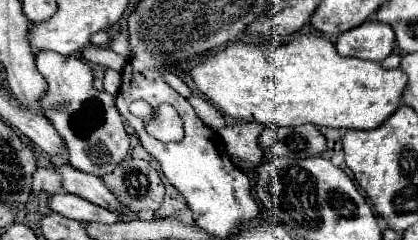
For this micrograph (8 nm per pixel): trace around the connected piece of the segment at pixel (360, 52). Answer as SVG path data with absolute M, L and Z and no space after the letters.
M366 20L354 30L340 34L336 40L336 50L340 56L382 62L394 50L394 42L396 36L390 24Z

